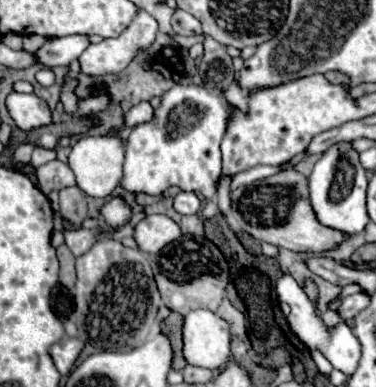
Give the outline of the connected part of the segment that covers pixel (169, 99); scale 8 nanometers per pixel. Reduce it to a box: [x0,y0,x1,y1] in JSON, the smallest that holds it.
[122,85,230,199]

